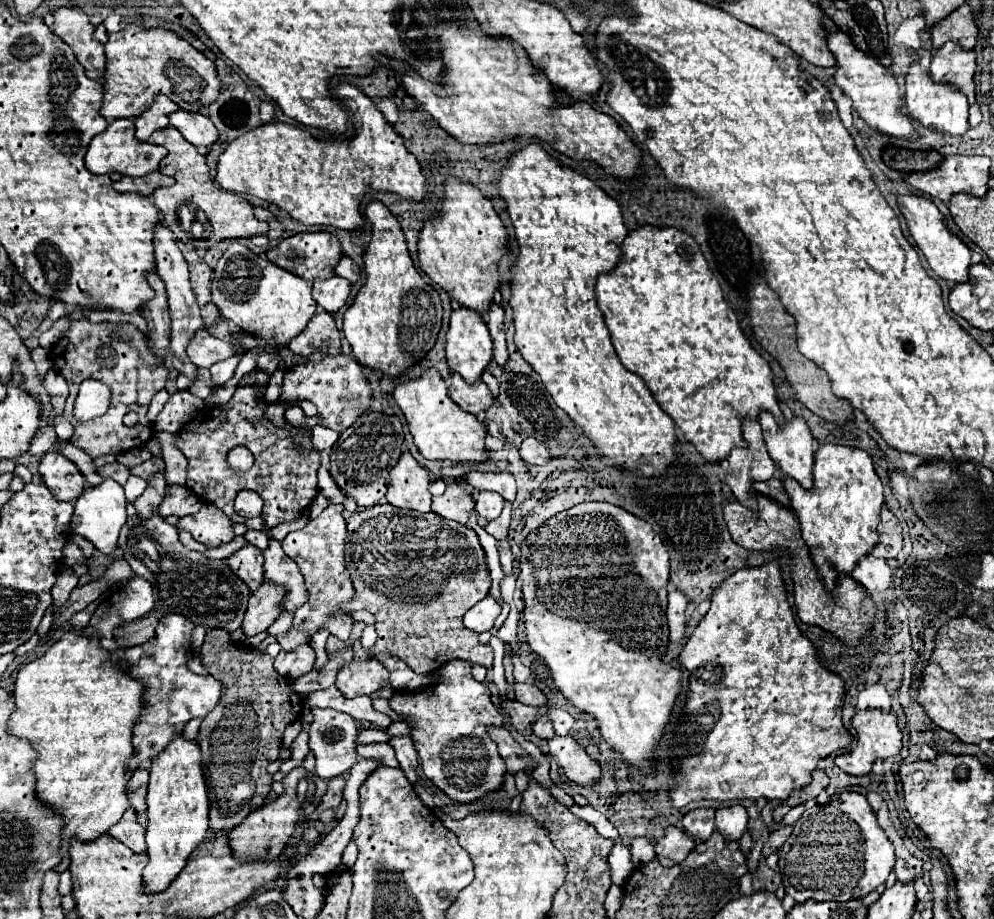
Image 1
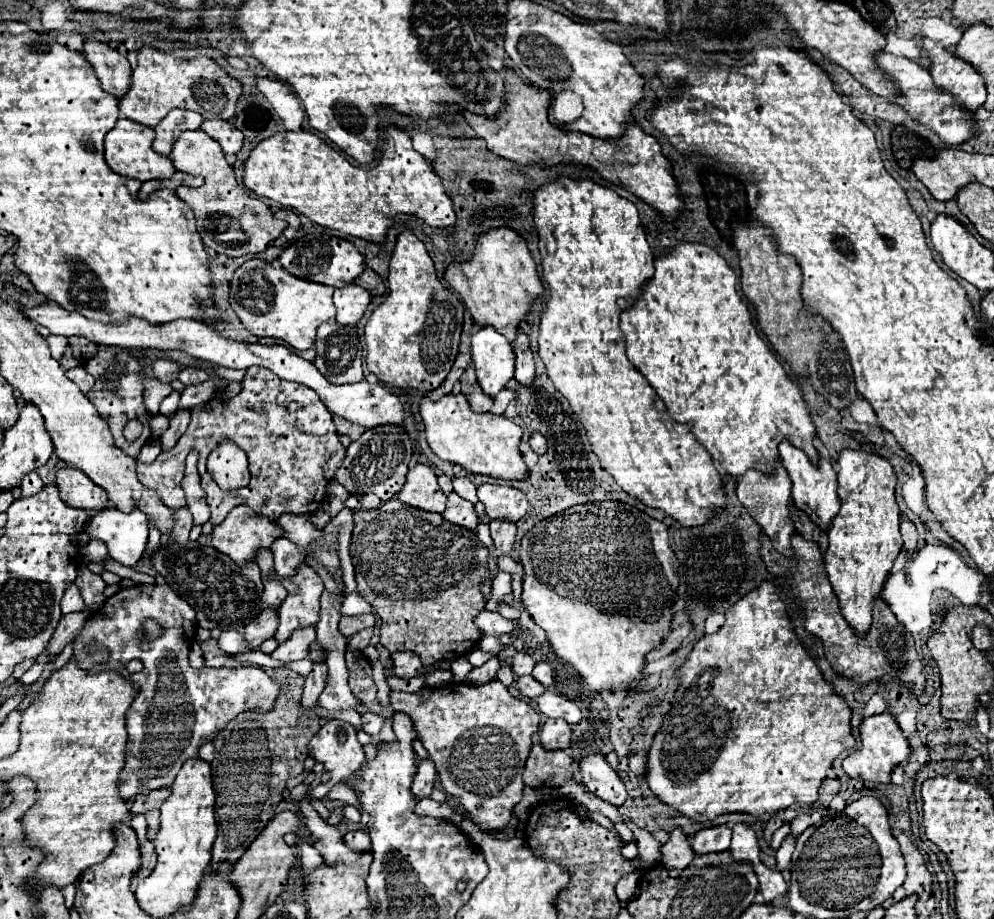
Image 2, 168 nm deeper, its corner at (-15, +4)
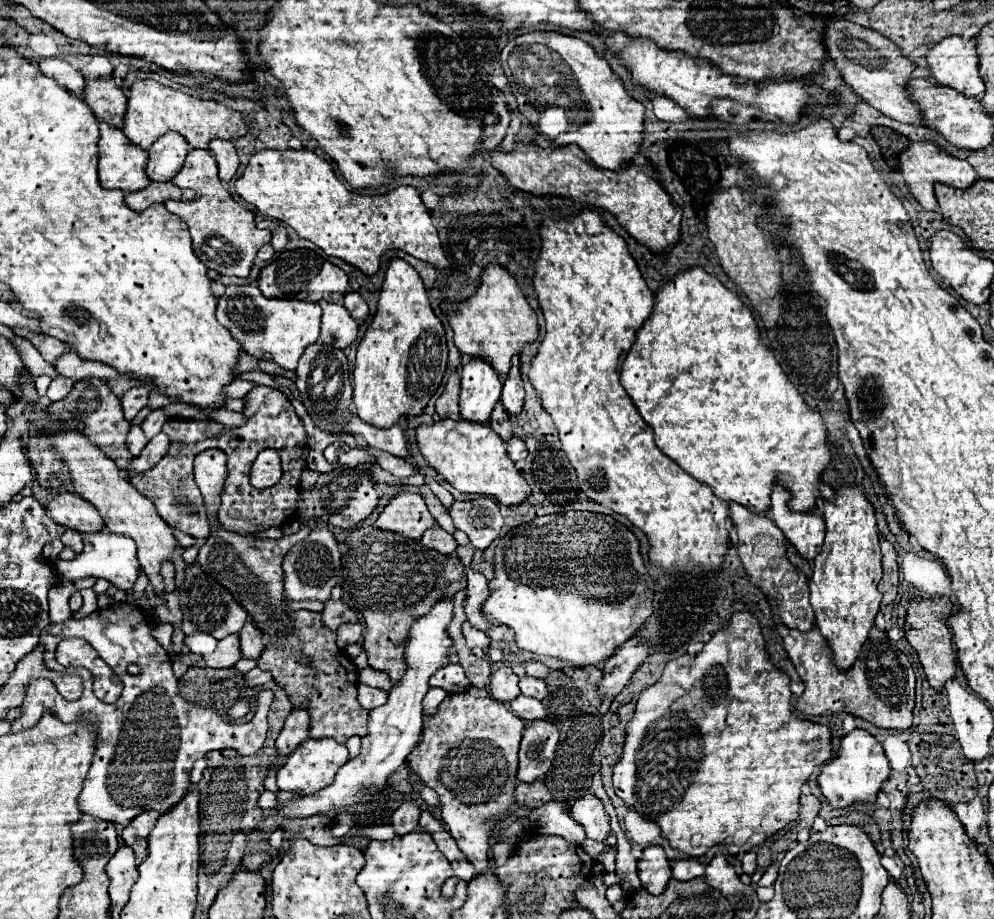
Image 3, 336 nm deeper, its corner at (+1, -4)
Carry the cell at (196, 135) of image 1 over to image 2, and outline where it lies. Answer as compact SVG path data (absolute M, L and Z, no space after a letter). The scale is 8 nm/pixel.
M204 120L200 130L214 138L222 146L224 154L236 154L244 140L240 130L236 130L236 126L228 120Z

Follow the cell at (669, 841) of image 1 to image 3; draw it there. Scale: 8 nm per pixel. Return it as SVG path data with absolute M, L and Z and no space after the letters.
M648 846L642 852L642 858L638 862L638 876L646 892L654 896L664 892L670 880L670 862L666 860L664 850L660 846Z

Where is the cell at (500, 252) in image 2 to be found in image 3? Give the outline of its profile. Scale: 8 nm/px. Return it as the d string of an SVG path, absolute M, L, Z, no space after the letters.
M490 264L484 270L482 286L470 300L462 304L444 302L442 312L454 330L454 344L460 354L470 358L484 358L502 378L508 376L512 358L520 356L524 346L538 338L538 322L534 310L526 302L516 280L498 264Z

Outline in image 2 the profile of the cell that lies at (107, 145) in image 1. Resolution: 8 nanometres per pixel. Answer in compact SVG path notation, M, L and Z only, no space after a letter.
M120 118L116 122L116 126L106 134L104 148L106 148L106 152L104 152L106 164L116 174L146 182L146 180L154 180L154 178L166 180L166 178L172 178L172 174L176 172L174 166L172 166L172 160L168 156L152 150L152 128L146 128L142 124L126 120L126 118Z

